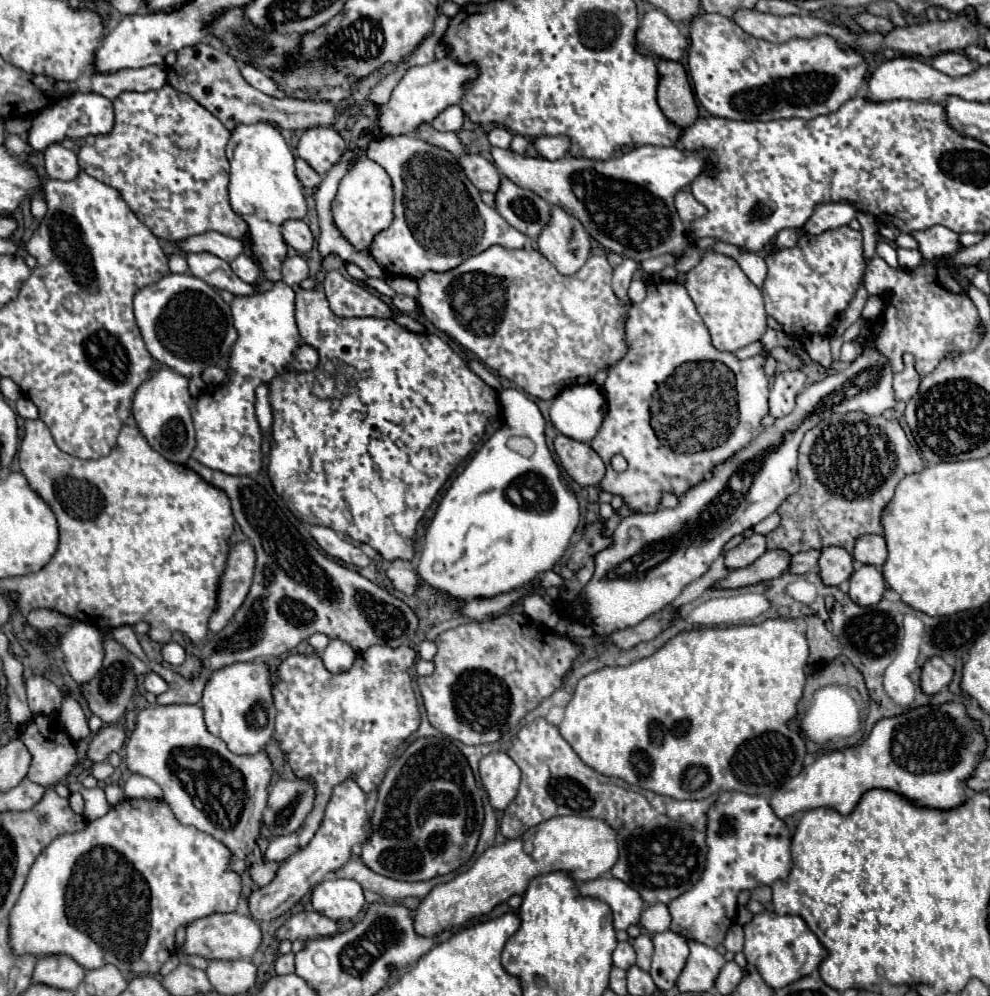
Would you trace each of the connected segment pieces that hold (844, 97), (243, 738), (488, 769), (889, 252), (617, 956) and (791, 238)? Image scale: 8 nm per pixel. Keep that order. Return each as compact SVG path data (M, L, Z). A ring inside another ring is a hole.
M701 12L687 24L691 38L689 74L697 100L719 118L729 120L779 120L779 118L815 118L839 110L865 84L869 64L855 48L841 48L829 34L813 38L791 38L789 42L773 44L745 34L735 22L721 14Z
M253 660L215 670L205 684L201 706L205 712L207 730L225 740L233 754L257 754L271 740L275 728L269 664L263 660Z
M497 750L481 758L479 774L489 794L491 806L495 810L505 810L509 802L515 798L519 788L519 780L521 780L519 766L509 758L507 752Z
M879 242L877 244L877 256L881 256L893 268L901 268L899 262L897 262L897 250L889 242Z
M619 942L617 944L617 948L613 952L613 964L617 968L623 968L623 970L627 970L629 966L635 964L635 950L629 942Z
M781 230L777 234L777 240L775 240L775 246L777 248L793 248L797 244L801 236L801 230Z

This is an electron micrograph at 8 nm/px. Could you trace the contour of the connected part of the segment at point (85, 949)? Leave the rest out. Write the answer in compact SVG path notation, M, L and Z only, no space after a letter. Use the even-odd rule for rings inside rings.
M125 798L119 804L111 806L111 810L89 822L85 830L57 836L35 860L25 888L21 892L21 898L11 910L11 928L9 928L9 940L15 954L35 954L35 956L47 956L47 954L69 954L73 960L77 960L85 970L101 968L105 964L117 966L121 972L133 972L133 974L157 974L161 966L169 960L169 956L175 950L175 932L179 926L189 926L191 922L205 918L209 914L217 912L235 912L239 898L241 898L241 876L231 870L233 854L223 844L217 842L211 834L205 834L197 830L195 826L183 826L175 814L171 812L169 804L165 800L145 800L145 798Z

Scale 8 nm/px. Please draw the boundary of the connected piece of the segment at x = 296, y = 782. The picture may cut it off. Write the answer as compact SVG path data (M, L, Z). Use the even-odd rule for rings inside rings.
M309 778L277 780L269 792L269 804L263 814L265 826L275 834L295 832L313 808L315 790Z

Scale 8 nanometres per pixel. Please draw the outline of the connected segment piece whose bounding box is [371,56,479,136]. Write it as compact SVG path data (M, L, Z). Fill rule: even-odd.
M453 56L433 60L425 66L409 68L407 74L403 76L403 80L393 90L389 104L377 108L379 120L377 120L377 128L371 130L371 134L377 134L377 132L381 132L383 136L415 134L419 124L431 122L447 106L459 104L463 94L465 94L465 86L477 78L479 78L479 66L477 64L461 64Z

